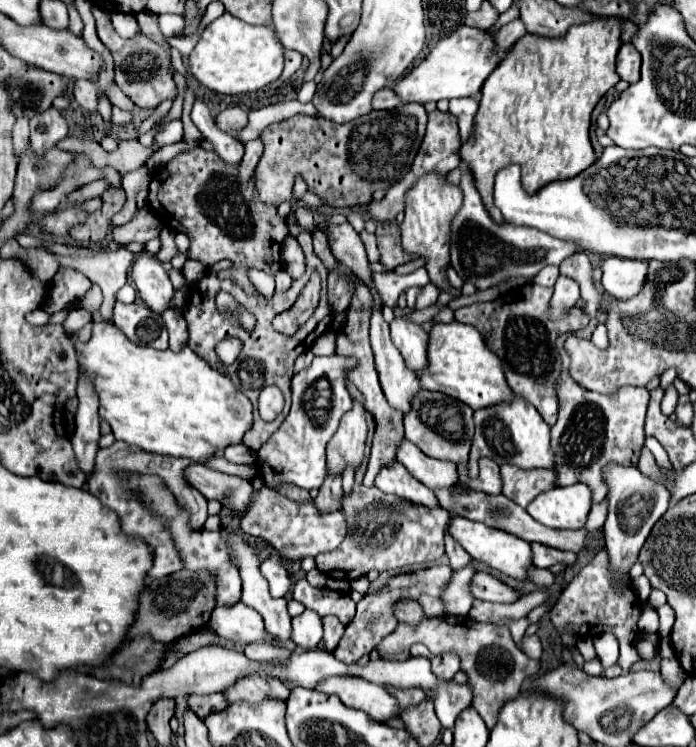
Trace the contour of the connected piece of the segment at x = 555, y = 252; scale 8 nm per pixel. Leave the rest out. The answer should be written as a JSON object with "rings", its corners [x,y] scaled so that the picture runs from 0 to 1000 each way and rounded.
{"rings":[[[665,222],[665,236],[659,244],[665,254],[665,276],[648,295],[648,313],[645,313],[645,332],[648,332],[648,356],[659,364],[665,375],[674,375],[685,388],[700,388],[708,383],[717,383],[723,375],[737,372],[737,369],[751,369],[751,372],[766,372],[780,356],[786,353],[806,353],[820,337],[829,337],[826,327],[815,327],[812,321],[797,321],[795,316],[786,316],[783,311],[774,311],[772,305],[743,305],[734,300],[714,300],[705,286],[700,284],[691,260],[685,257],[680,230],[674,222]]]}

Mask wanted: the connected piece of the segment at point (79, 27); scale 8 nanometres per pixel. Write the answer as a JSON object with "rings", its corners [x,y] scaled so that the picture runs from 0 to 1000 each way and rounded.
{"rings":[[[99,8],[99,43],[108,48],[116,48],[116,43],[119,43],[119,29],[116,29],[108,8]]]}

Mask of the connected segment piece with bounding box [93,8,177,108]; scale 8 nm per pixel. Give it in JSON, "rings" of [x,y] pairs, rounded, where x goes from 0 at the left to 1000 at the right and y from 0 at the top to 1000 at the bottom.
{"rings":[[[134,11],[134,21],[139,27],[139,46],[145,40],[145,48],[142,48],[145,56],[159,67],[159,72],[165,78],[165,110],[171,112],[171,118],[203,145],[223,145],[234,134],[251,131],[254,115],[251,115],[246,96],[243,96],[246,83],[243,83],[240,67],[211,48],[174,51],[165,43],[165,37],[159,37],[157,19],[148,16],[145,11]]]}

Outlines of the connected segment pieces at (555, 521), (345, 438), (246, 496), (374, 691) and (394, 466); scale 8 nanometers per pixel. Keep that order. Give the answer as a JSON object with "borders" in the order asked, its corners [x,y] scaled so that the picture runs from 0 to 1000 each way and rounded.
{"borders":[[[[823,648],[812,653],[792,653],[774,661],[757,685],[789,707],[832,710],[841,704],[849,680],[849,659],[841,648]]],[[[507,535],[507,546],[490,560],[490,568],[470,594],[470,624],[476,632],[490,635],[496,621],[516,624],[522,616],[527,586],[527,549],[524,541]]],[[[277,618],[266,627],[266,643],[297,669],[312,669],[338,685],[349,685],[361,672],[364,651],[352,640],[329,637]]],[[[476,905],[476,910],[458,913],[450,924],[481,929],[496,945],[522,950],[542,967],[553,967],[573,956],[570,937],[553,921],[516,905]]],[[[565,616],[562,621],[550,624],[550,629],[545,629],[545,635],[539,637],[539,651],[553,661],[568,661],[596,675],[608,675],[616,680],[631,677],[631,672],[625,669],[625,661],[611,648],[596,643],[585,632],[585,627],[579,627],[579,621],[573,621],[570,616]]]]}

